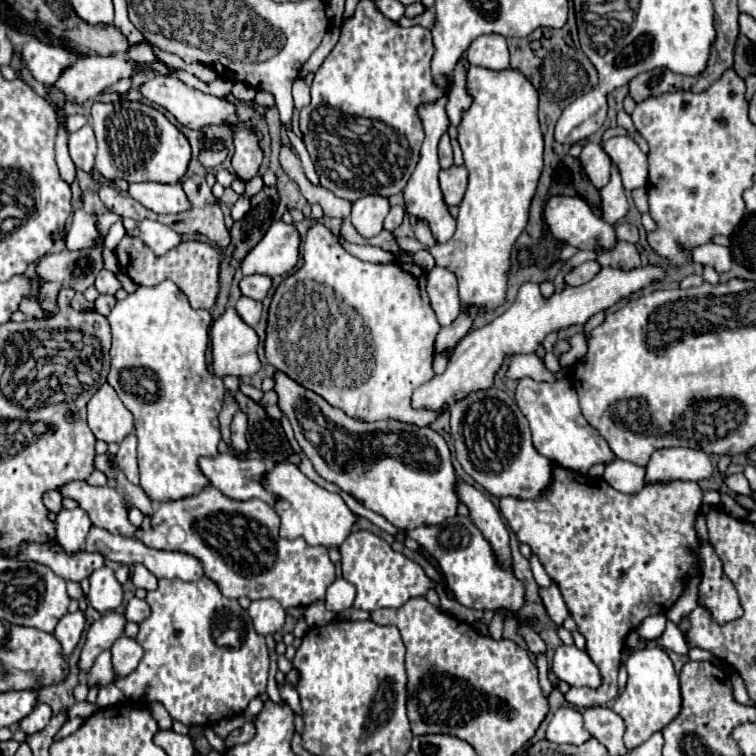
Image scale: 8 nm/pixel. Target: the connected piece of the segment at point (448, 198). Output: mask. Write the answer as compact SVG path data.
M449 167L439 173L441 177L441 191L443 199L449 207L455 207L461 203L467 187L467 169L465 167Z

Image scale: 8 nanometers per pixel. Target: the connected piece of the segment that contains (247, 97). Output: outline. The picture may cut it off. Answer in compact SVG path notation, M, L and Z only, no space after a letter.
M235 82L231 94L240 101L251 101L255 98L257 93L256 89L253 89L250 85L245 83Z

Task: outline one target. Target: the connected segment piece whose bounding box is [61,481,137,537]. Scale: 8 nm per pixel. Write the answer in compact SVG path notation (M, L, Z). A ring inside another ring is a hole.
M71 481L61 487L61 493L79 501L79 507L89 513L93 525L103 527L111 533L119 533L123 537L133 537L137 533L137 527L127 519L127 507L117 489L91 487L85 481Z

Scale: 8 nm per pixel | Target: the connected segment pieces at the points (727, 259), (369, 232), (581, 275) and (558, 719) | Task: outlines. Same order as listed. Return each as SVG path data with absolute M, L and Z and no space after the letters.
M707 243L703 247L695 247L690 251L692 262L703 263L703 265L709 265L713 267L719 275L729 271L731 265L733 265L733 259L731 259L731 251L727 247L721 247L717 243Z
M367 195L353 203L351 223L363 237L375 237L383 229L383 219L389 213L389 199L381 195Z
M587 261L587 263L579 265L577 269L573 269L573 271L565 277L565 281L567 281L567 285L571 285L571 287L577 287L577 285L581 285L581 283L589 283L589 279L593 279L593 275L597 275L599 269L601 269L601 265L599 265L597 261Z
M563 707L555 711L553 719L547 725L547 741L553 743L569 743L569 745L581 745L591 735L583 727L583 717L575 707Z

